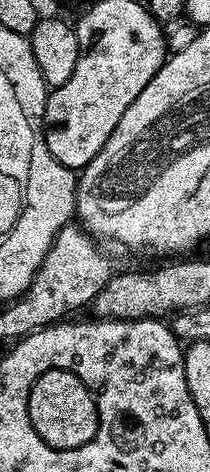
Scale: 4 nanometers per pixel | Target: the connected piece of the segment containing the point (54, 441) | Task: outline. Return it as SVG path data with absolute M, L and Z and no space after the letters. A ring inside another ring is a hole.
M48 369L36 377L28 397L28 417L32 421L36 433L44 442L63 449L79 447L88 441L92 441L92 437L98 428L98 410L96 409L94 394L87 389L84 381L80 381L80 377L76 377L64 369Z

